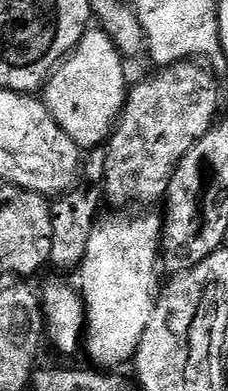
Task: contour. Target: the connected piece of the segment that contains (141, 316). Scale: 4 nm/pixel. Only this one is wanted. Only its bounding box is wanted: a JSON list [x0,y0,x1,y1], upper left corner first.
[77,212,163,368]

